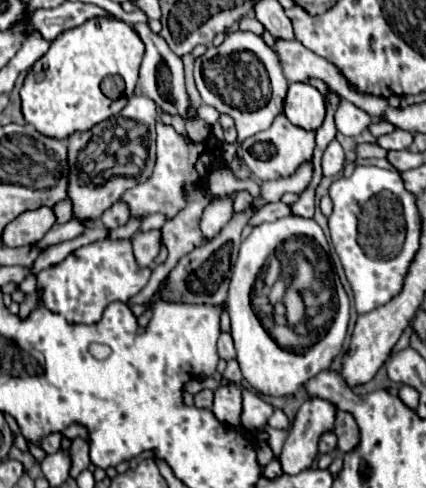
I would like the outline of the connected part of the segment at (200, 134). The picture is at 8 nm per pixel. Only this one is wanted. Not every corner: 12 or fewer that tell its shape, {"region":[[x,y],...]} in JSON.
{"region":[[196,117],[188,119],[186,131],[194,143],[206,141],[210,127]]}

